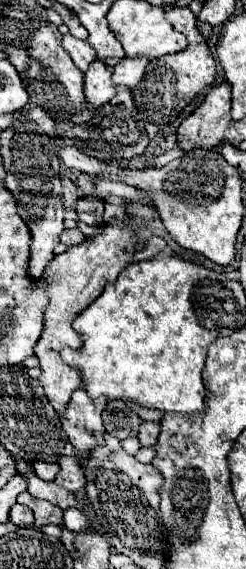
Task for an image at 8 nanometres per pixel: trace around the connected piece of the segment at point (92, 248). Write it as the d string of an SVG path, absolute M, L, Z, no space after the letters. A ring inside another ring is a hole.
M110 222L106 224L102 234L88 238L78 246L68 248L68 252L60 256L54 256L54 260L48 264L48 268L40 276L48 288L48 308L44 310L44 328L34 348L34 354L42 370L38 382L44 388L46 398L50 400L58 416L64 416L72 392L78 390L82 384L80 376L76 376L76 370L70 368L60 356L62 348L82 346L80 336L72 330L72 320L102 294L106 284L112 284L116 280L116 276L124 270L124 266L132 262L134 252L136 252L136 234L132 228L132 222L128 224Z

